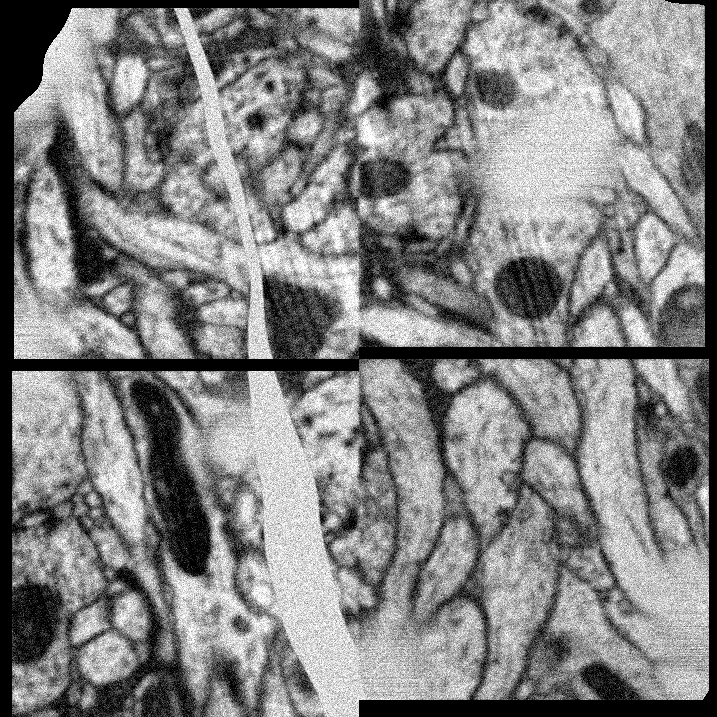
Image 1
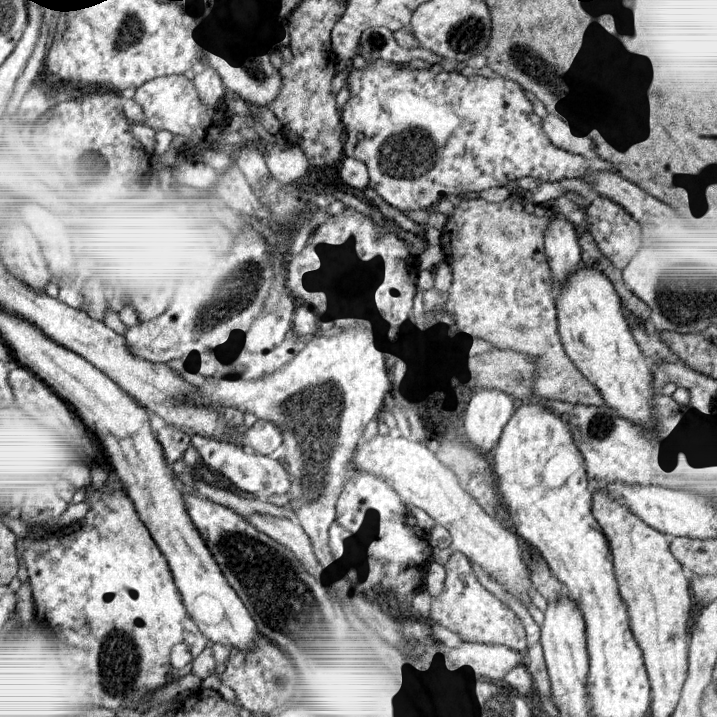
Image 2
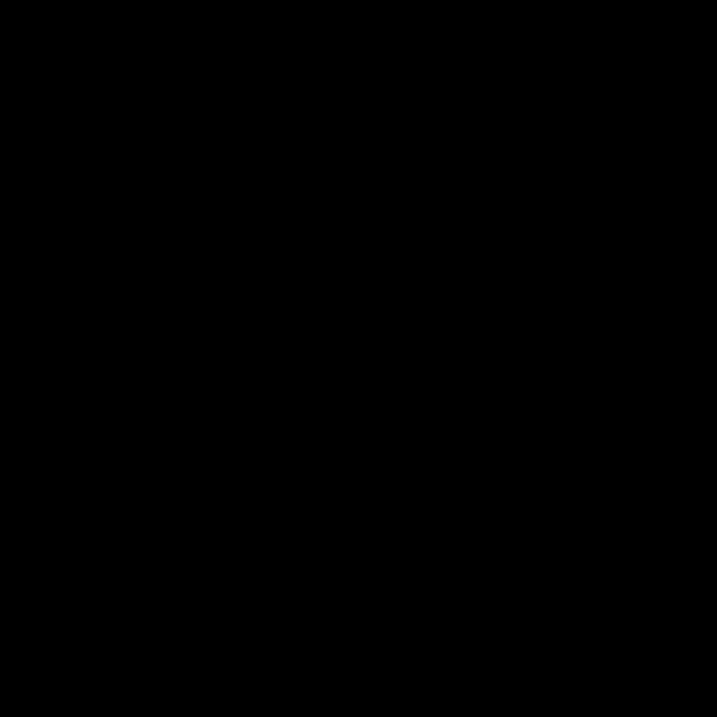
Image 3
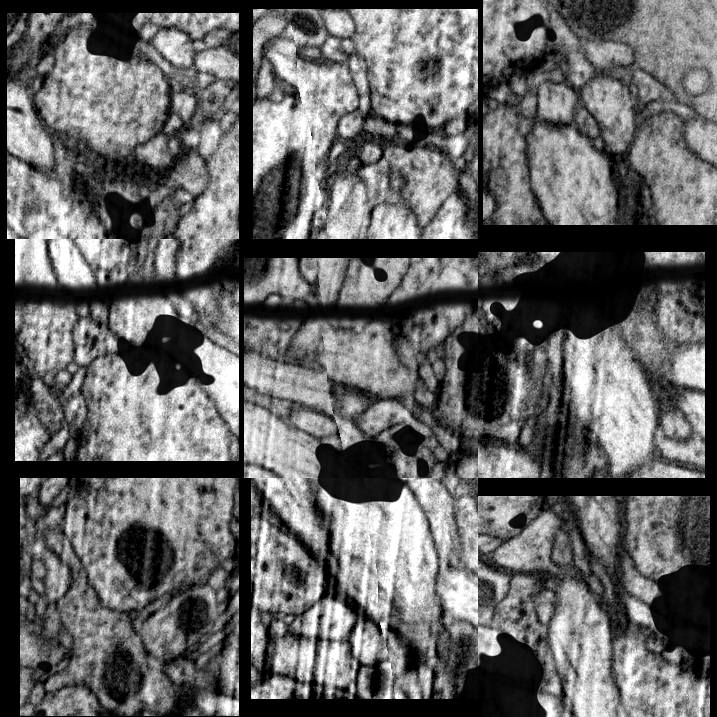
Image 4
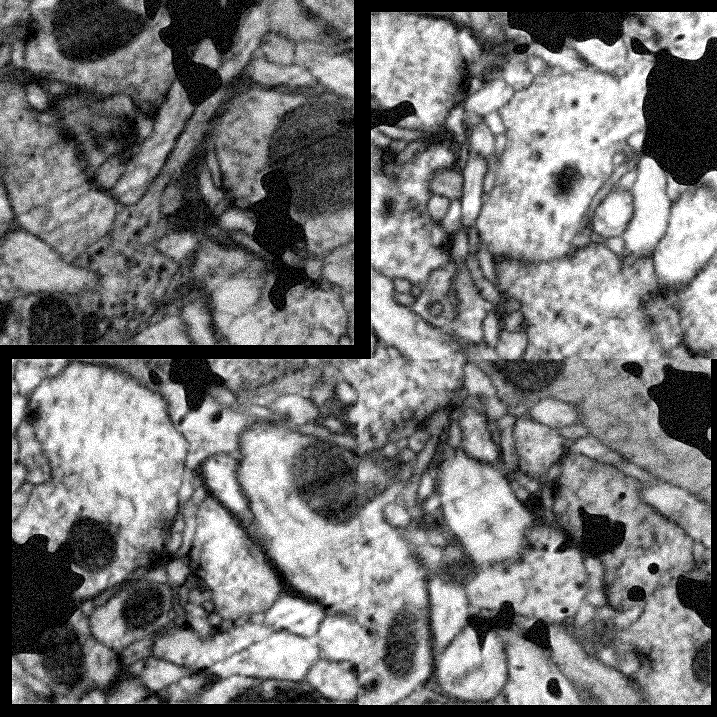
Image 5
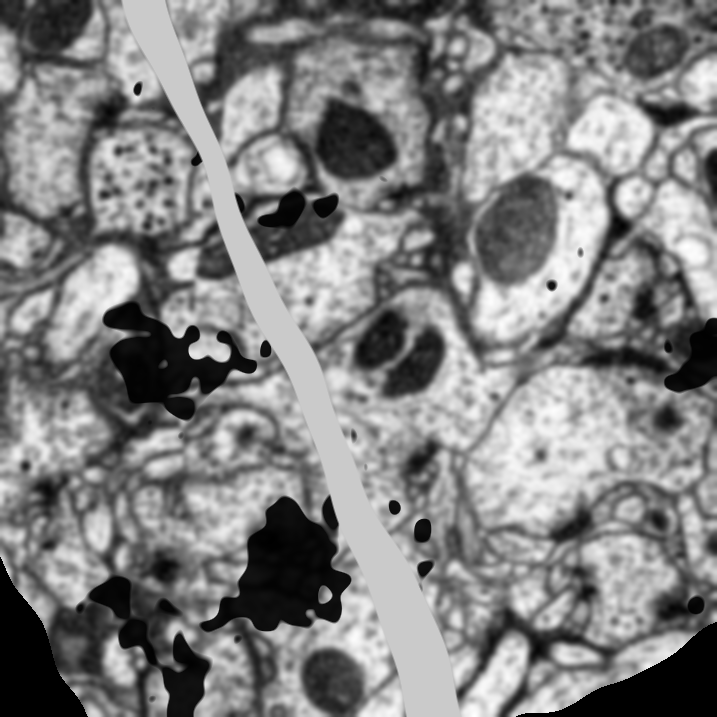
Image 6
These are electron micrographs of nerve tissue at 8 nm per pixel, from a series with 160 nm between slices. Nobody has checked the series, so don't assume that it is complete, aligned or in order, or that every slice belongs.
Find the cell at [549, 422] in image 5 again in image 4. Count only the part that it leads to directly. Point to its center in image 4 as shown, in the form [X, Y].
[605, 55]

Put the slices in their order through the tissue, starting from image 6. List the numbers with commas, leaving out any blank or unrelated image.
6, 5, 4, 2, 1

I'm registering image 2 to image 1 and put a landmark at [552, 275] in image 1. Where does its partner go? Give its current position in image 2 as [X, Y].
[532, 307]

